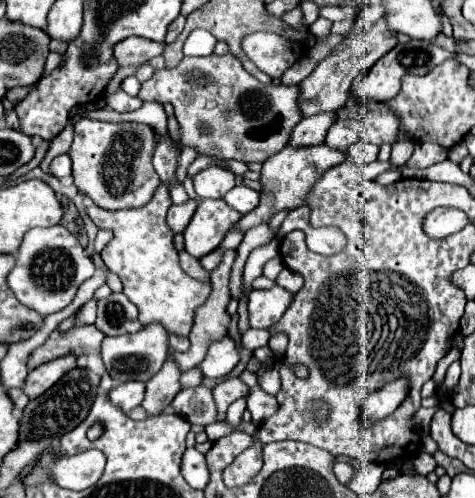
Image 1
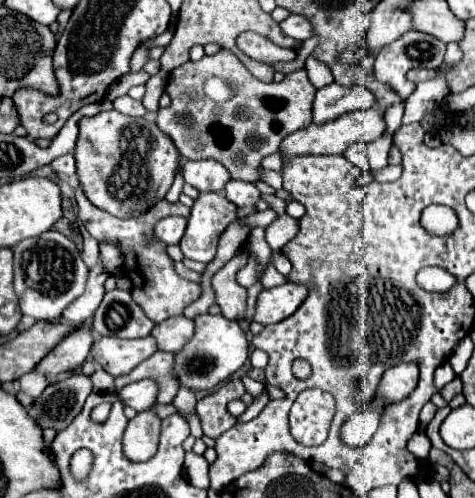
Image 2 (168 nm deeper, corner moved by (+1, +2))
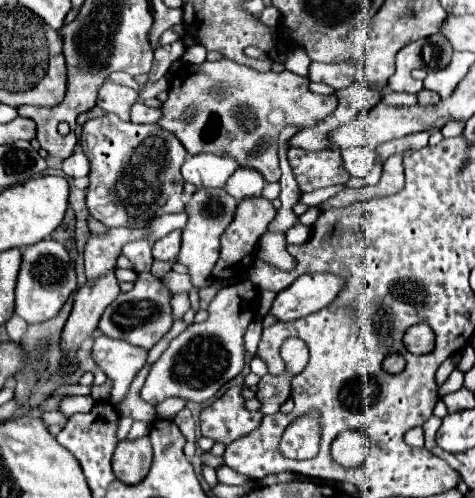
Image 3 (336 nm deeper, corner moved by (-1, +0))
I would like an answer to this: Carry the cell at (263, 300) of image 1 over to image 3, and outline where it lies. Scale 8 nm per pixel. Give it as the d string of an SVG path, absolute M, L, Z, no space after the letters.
M304 274L292 286L276 294L268 316L274 316L280 322L308 316L326 308L340 288L342 278L334 274Z

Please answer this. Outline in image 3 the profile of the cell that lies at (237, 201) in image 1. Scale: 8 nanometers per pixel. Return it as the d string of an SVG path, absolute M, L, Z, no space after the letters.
M238 168L238 170L230 176L230 180L226 182L224 190L240 202L240 200L246 200L246 198L260 196L264 184L266 184L266 182L262 180L262 174L260 174L260 172Z

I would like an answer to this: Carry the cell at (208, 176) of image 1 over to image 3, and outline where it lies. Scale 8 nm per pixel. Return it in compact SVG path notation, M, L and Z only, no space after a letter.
M196 154L188 156L182 166L182 176L196 188L224 188L226 180L238 170L230 156Z

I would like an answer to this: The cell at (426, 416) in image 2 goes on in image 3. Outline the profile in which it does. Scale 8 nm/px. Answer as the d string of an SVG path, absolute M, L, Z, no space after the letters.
M448 358L440 368L438 368L438 372L436 372L436 382L438 382L438 388L448 380L448 376L450 376L450 372L454 370L454 362L452 362L452 358Z

